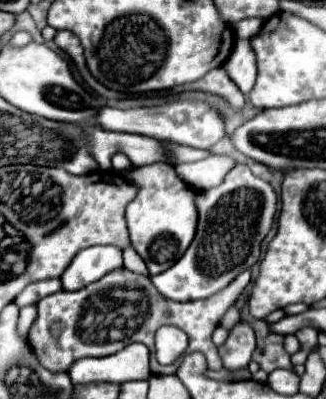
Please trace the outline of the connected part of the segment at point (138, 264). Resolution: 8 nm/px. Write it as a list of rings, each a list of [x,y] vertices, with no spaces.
[[[132,246],[124,248],[124,266],[126,266],[128,270],[138,272],[138,274],[148,274],[144,260],[134,252],[134,248],[132,248]]]

